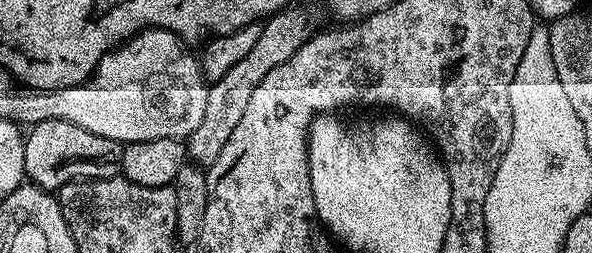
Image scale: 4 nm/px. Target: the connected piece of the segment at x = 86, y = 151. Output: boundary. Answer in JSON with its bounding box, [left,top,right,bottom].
[24,121,123,193]

